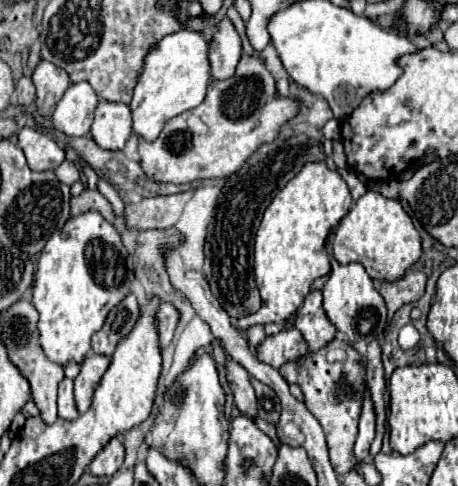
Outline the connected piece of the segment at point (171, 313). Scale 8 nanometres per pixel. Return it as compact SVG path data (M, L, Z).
M160 304L158 312L156 312L156 332L158 332L158 342L160 348L166 348L172 342L174 336L174 328L178 324L178 312L172 304Z

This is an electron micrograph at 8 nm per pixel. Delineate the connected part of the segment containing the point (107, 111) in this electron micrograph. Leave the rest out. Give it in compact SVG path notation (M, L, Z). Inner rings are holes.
M100 102L92 124L92 138L100 148L124 150L132 134L132 116L126 104Z

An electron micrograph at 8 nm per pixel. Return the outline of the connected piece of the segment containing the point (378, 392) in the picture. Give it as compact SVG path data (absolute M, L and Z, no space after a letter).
M378 340L368 344L366 360L368 360L368 364L366 364L366 380L368 380L372 402L374 402L374 410L376 410L376 438L374 438L374 444L370 448L370 456L374 458L380 452L380 446L382 446L384 422L386 422L386 408L384 408L386 382L384 382L384 368L382 368L382 360L380 360Z

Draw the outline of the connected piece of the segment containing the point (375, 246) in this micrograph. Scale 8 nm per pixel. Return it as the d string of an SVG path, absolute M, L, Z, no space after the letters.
M368 190L352 204L350 212L336 228L332 248L334 258L340 264L360 262L366 268L368 276L380 282L400 280L422 254L420 234L414 228L410 216L404 212L402 204L398 200L384 198L380 192L374 190Z

